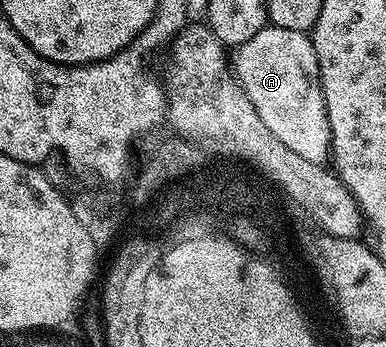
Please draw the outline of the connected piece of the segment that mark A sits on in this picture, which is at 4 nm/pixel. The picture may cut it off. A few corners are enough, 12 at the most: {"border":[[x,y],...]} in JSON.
{"border":[[270,24],[236,81],[285,147],[318,165],[331,132],[310,34]]}

